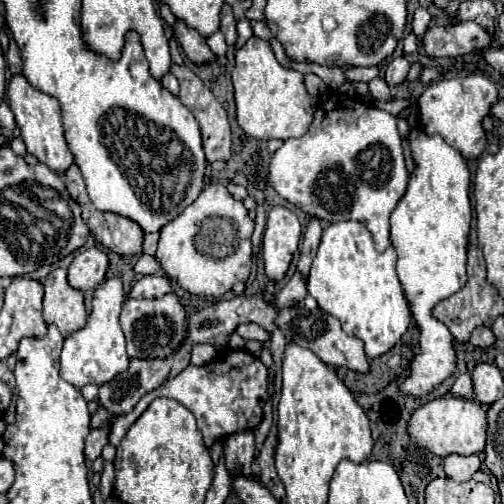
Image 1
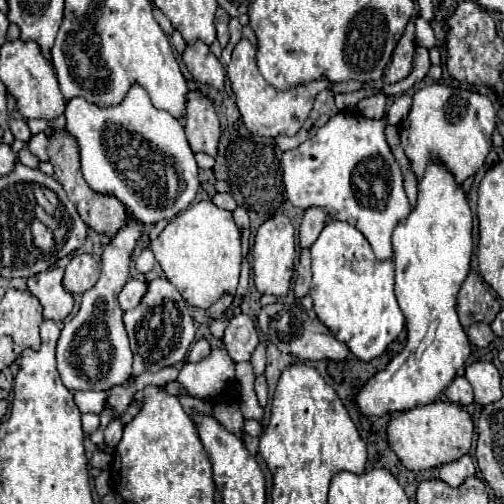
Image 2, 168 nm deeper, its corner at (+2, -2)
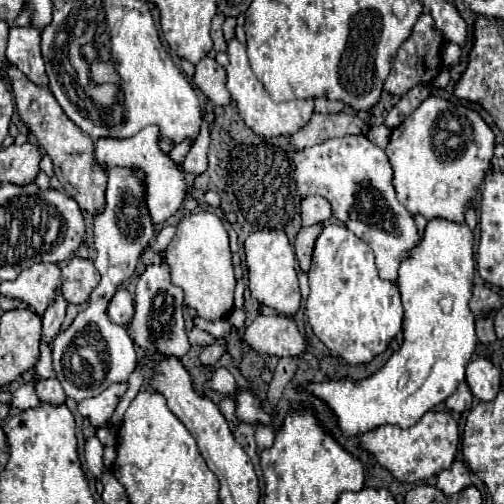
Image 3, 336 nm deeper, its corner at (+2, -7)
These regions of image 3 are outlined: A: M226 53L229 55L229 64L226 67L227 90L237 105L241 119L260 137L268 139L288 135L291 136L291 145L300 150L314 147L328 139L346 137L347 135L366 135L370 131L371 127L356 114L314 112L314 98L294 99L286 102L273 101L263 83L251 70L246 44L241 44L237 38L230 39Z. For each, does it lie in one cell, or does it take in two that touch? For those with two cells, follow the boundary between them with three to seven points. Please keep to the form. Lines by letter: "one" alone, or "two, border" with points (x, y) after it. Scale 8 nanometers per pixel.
A: two, border (314, 112), (309, 120), (291, 136)

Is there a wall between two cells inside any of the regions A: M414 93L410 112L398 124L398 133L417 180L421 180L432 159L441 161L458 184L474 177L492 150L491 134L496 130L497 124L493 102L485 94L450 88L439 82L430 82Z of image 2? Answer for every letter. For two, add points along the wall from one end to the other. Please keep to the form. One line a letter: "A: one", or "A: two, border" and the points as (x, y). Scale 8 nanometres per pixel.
A: one

